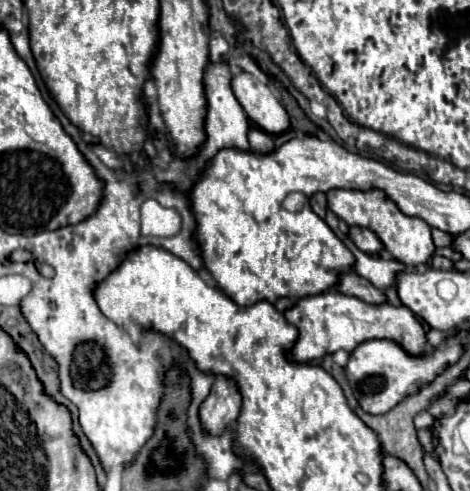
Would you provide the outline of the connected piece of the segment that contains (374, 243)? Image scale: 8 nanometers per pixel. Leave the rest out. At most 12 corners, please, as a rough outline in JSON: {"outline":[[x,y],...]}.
{"outline":[[352,226],[350,238],[366,254],[380,254],[384,244],[372,230]]}

